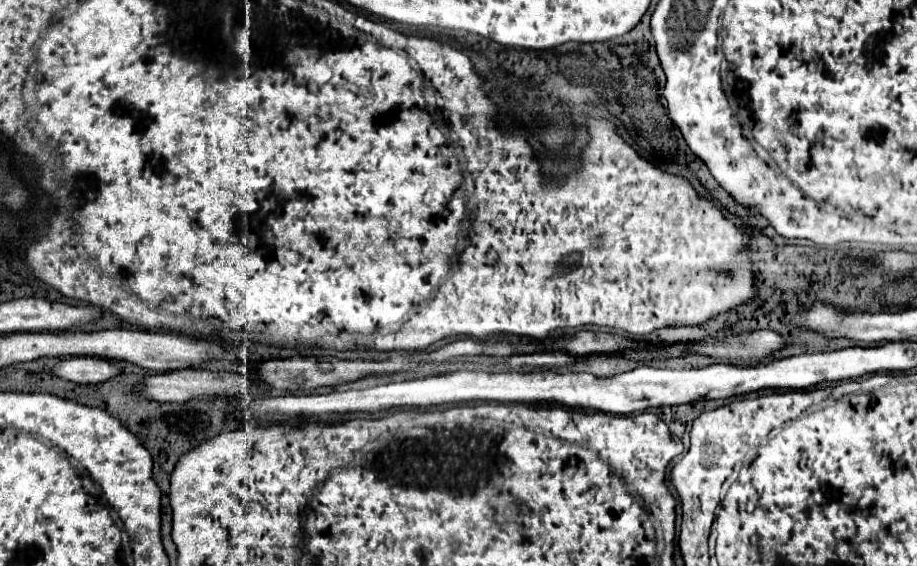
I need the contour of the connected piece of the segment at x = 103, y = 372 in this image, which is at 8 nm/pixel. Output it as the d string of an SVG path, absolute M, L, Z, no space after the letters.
M70 357L56 363L50 371L52 375L72 383L102 383L114 377L120 369L98 357Z

